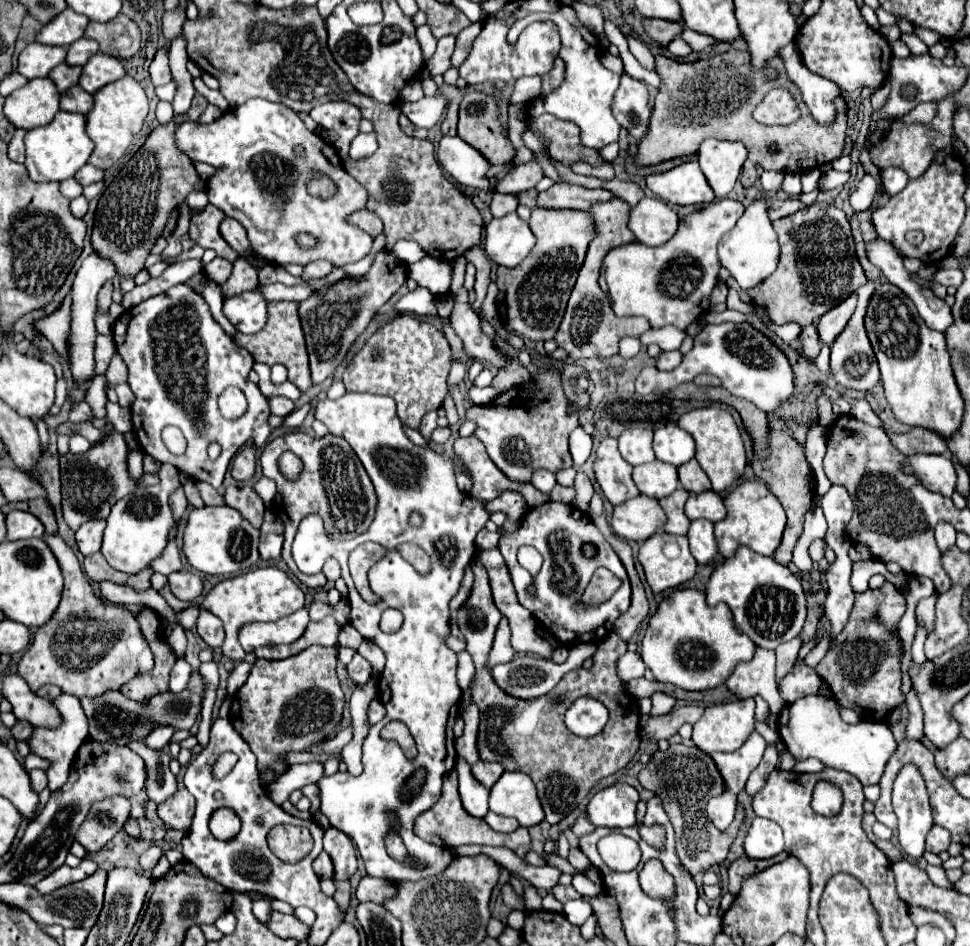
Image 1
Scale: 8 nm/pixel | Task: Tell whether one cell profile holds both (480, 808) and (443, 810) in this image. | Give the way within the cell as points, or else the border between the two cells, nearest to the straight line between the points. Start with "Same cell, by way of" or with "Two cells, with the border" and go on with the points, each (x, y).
Two cells, with the border (454, 768), (457, 771), (459, 779), (459, 794), (461, 796), (463, 808), (471, 816), (476, 816), (477, 818), (485, 819)

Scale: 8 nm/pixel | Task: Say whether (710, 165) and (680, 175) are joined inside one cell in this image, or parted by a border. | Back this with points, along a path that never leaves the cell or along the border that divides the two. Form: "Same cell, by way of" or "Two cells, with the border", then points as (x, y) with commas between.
Two cells, with the border (695, 159), (698, 161), (701, 172), (705, 175), (717, 200)

